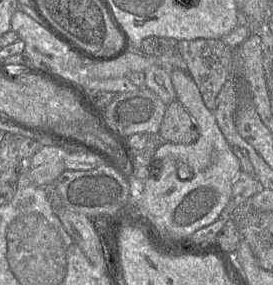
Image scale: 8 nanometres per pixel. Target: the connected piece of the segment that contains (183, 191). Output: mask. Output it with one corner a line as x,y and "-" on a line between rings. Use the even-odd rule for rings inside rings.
180,69
172,70
170,75
176,92
176,101
183,105
196,122
199,137
190,144
165,142
156,149
153,156
155,173
142,184
140,201
138,203
134,202
132,213
153,224
159,231
163,242
169,247
176,248
194,243
195,241
193,241
191,235
199,228
212,224
220,217
228,204
233,182
241,172
241,166
239,159
233,153
231,146
222,134
213,111
205,106
193,78
187,71
-
180,164
186,164
191,170
190,178
185,180
179,178
178,168

